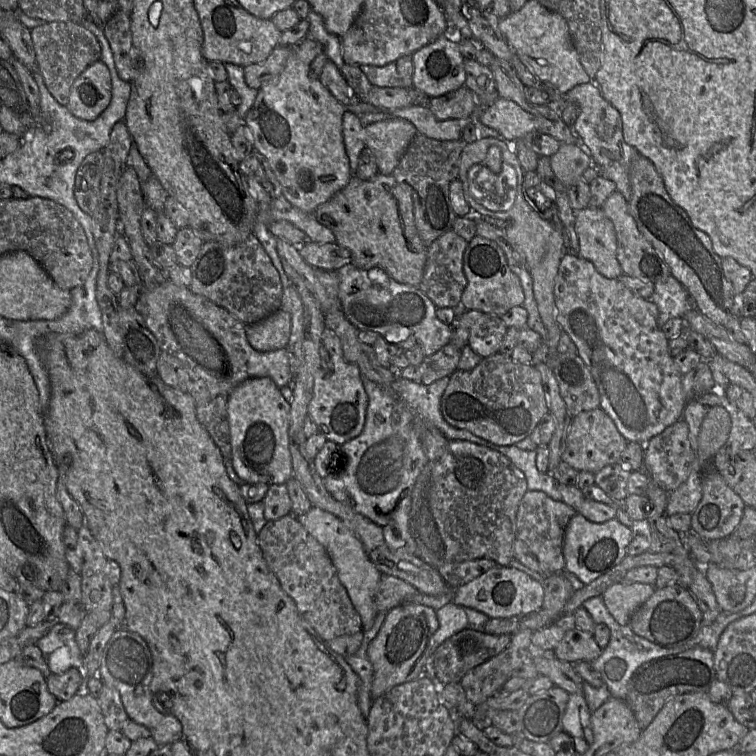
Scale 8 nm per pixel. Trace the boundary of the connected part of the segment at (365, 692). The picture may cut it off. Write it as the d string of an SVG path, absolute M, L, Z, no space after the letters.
M379 613L373 625L364 631L363 639L359 649L352 655L345 657L347 663L352 667L358 676L358 706L365 720L369 715L372 705L371 690L373 683L374 670L372 663L368 659L367 650L371 640L379 632L386 613Z

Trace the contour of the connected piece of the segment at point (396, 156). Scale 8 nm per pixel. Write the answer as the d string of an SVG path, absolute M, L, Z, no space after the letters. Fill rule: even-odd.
M392 117L364 126L362 140L375 156L379 173L392 175L417 133L408 120Z

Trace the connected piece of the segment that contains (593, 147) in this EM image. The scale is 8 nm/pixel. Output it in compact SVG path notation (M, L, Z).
M595 82L578 85L563 96L566 104L573 103L579 109L572 130L578 137L578 142L591 156L592 166L598 169L601 176L614 181L616 190L624 196L625 200L630 201L632 196L630 166L641 154L625 142L620 112L604 98Z

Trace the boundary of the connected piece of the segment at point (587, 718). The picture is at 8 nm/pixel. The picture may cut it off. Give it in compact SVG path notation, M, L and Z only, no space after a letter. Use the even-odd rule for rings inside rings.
M583 693L570 694L562 719L563 732L574 740L577 755L582 755L593 743L591 711Z

